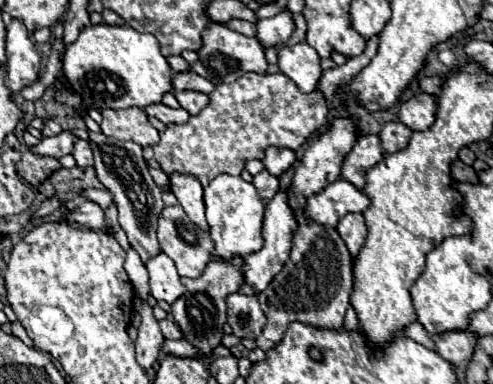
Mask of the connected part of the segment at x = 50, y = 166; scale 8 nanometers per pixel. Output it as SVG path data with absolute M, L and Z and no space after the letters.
M23 150L21 162L17 166L17 174L31 186L43 184L55 170L59 170L59 160L51 156L35 156L29 150Z

